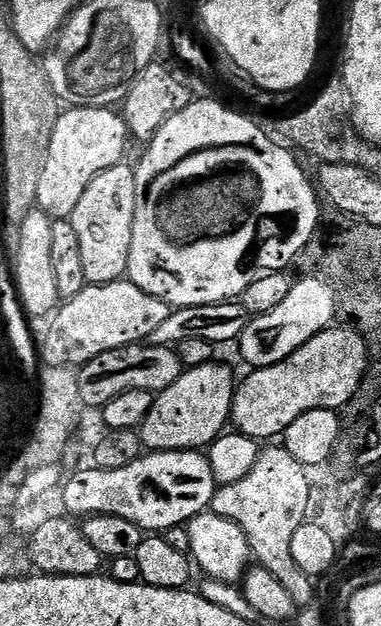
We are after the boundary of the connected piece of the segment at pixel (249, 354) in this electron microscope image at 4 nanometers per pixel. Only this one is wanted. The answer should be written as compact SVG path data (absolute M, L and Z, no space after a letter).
M325 278L321 280L297 280L293 285L291 294L262 316L255 316L250 319L245 333L241 335L239 347L241 356L249 363L250 369L266 368L283 362L295 350L299 350L311 338L318 336L334 323L333 319L339 316L339 292L336 287L332 288L330 281Z

